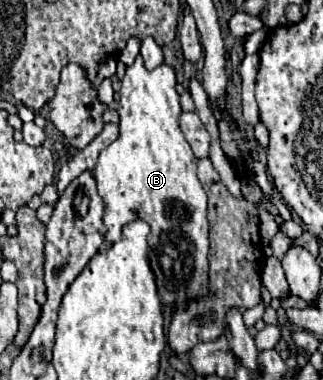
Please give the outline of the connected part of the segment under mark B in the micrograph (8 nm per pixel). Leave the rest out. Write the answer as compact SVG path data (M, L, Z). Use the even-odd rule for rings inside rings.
M137 57L121 83L119 91L119 139L115 139L107 149L101 151L99 161L93 169L93 177L97 181L99 197L103 199L103 223L105 223L105 247L111 247L119 241L121 227L143 219L151 227L149 235L149 265L155 275L157 295L163 307L173 307L173 313L187 307L187 301L199 301L211 297L213 289L209 285L209 265L207 265L207 195L197 179L197 157L191 153L189 143L185 141L177 117L181 113L179 93L175 91L175 73L169 65L155 67L147 71L143 59Z

